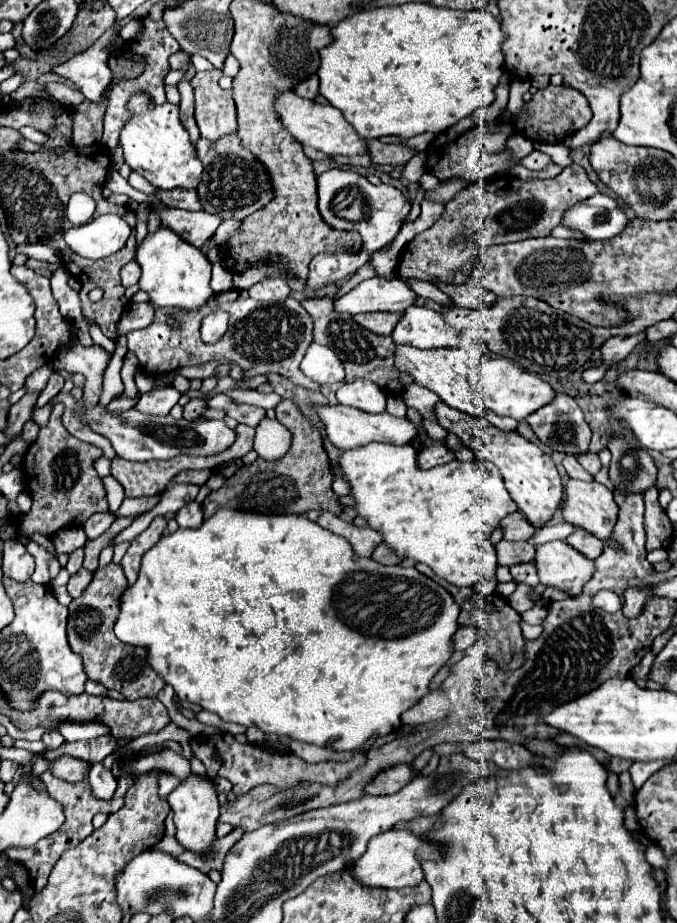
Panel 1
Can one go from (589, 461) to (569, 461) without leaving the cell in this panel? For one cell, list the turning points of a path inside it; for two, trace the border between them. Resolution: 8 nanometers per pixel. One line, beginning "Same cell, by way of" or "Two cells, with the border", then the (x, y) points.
Two cells, with the border (576, 456), (579, 466), (582, 466), (588, 473), (590, 473), (590, 475), (593, 476)

